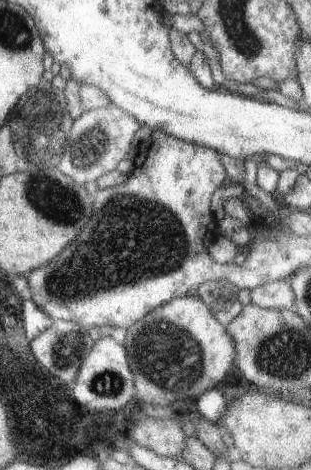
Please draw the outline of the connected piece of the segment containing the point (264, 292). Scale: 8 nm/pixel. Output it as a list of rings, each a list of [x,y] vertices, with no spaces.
[[[280,279],[275,283],[265,283],[251,290],[251,304],[270,309],[292,309],[294,294],[289,279]]]

